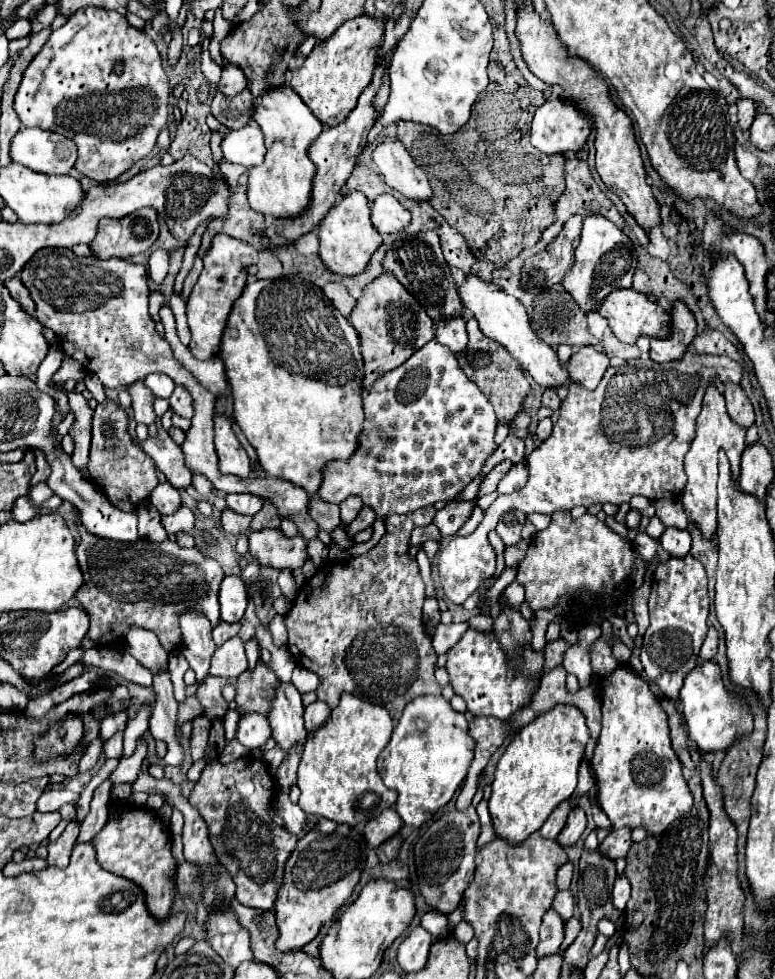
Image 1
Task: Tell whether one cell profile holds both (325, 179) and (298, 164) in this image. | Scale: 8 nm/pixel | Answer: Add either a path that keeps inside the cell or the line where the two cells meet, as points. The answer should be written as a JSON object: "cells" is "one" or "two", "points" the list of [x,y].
{"cells":"two","points":[[304,213],[310,207],[313,179],[317,172],[316,165],[308,158],[308,150],[317,141],[322,132]]}

